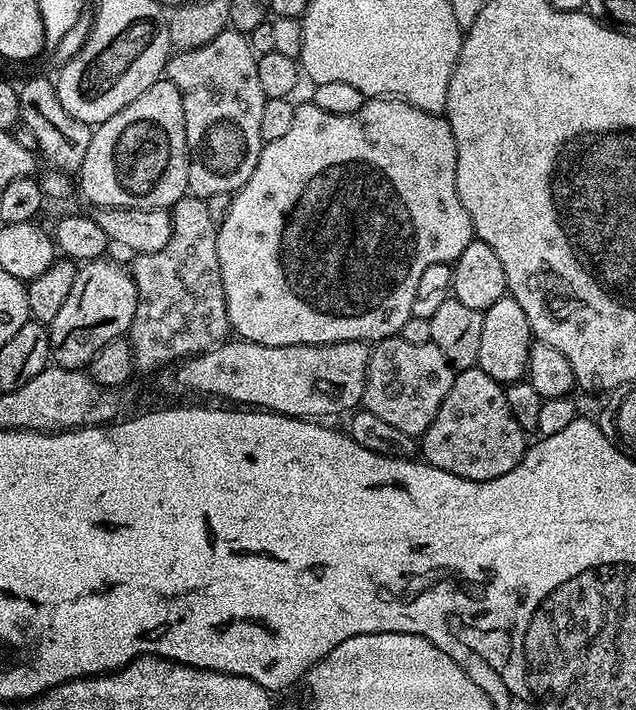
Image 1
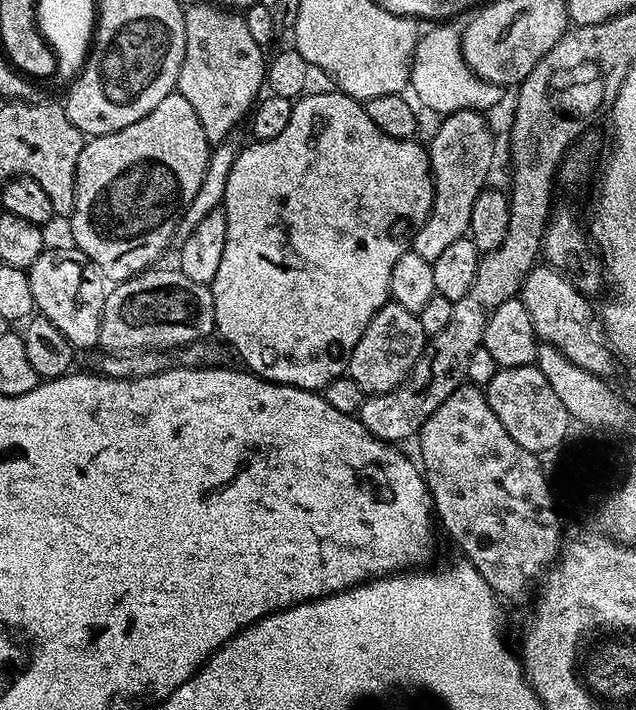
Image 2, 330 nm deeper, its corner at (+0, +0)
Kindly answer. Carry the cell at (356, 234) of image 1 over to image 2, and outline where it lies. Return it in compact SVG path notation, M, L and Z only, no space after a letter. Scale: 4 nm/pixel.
M309 91L299 97L293 103L290 123L283 128L282 134L278 134L275 138L270 138L269 140L257 140L249 143L249 148L248 146L241 147L237 154L237 160L230 168L229 178L226 181L225 196L222 203L222 210L226 214L226 246L222 249L222 263L218 266L218 274L214 274L210 285L212 297L214 298L215 331L218 336L220 332L221 338L244 359L243 367L259 376L262 380L271 380L273 384L289 384L295 388L307 388L309 390L322 390L330 382L334 382L334 378L347 373L350 354L354 350L354 346L358 346L358 338L362 338L362 334L366 334L366 326L370 326L370 318L374 318L374 314L378 314L378 310L382 310L382 306L389 303L391 297L391 274L393 273L394 264L398 262L398 258L402 257L404 252L411 249L412 239L415 238L416 231L426 222L426 218L432 209L432 164L428 160L427 147L423 143L421 145L416 144L415 139L399 140L393 136L386 135L382 130L378 130L378 126L374 126L374 122L370 122L370 114L366 114L364 104L361 101L355 100L352 96L347 96L342 91L331 91Z

